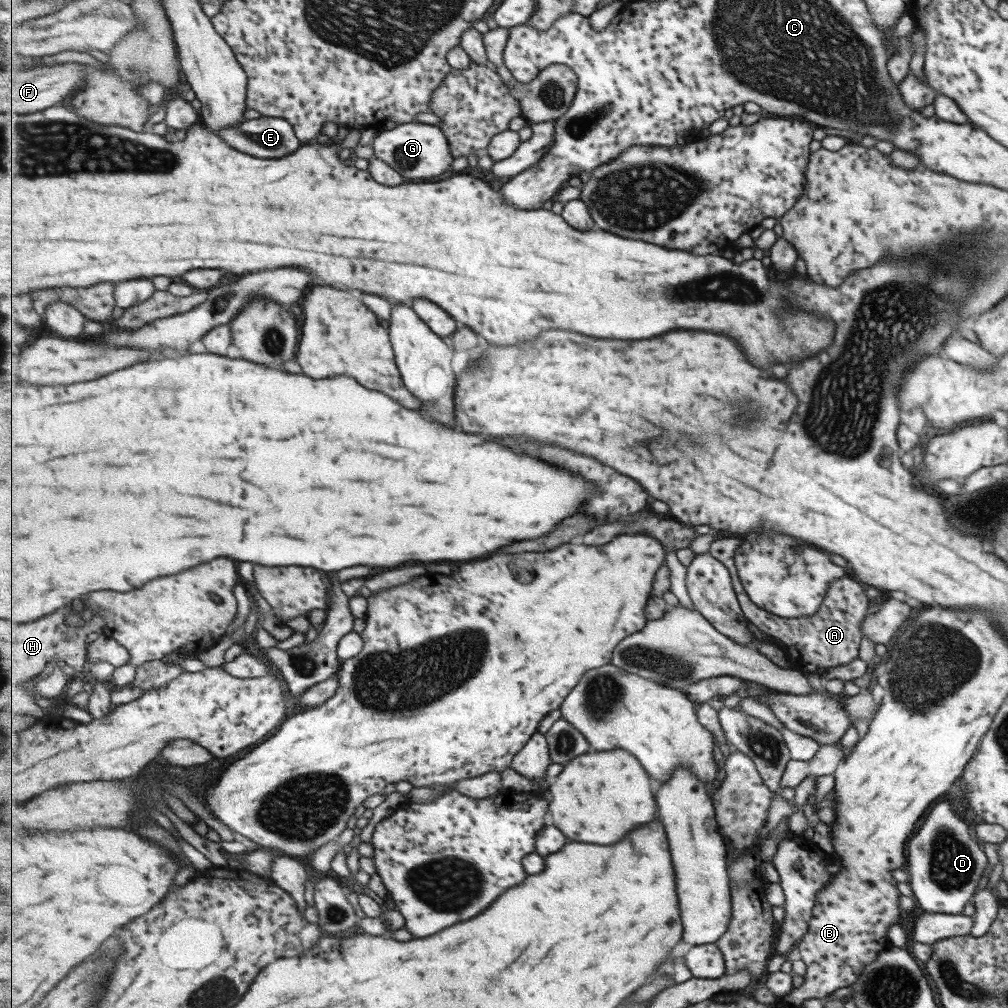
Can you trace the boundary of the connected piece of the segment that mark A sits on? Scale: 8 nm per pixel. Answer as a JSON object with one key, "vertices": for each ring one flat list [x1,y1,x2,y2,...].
{"vertices":[[725,535,712,542,709,552,729,570,733,590,737,594,739,606,747,620,769,635,773,642,786,652,792,665,803,674,820,673,827,667,847,664,857,658,857,647,861,637,860,622,867,610,864,586,852,578,844,576,829,585,827,596,824,597,823,604,815,614,799,618,778,617,753,603,738,577,736,550,743,541,744,538,738,535]]}

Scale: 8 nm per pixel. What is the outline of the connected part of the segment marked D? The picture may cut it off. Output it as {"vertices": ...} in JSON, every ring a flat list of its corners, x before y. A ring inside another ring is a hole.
{"vertices":[[937,802,927,812,915,835,906,840,904,870,910,876,911,898,922,911,961,914,963,906,971,901,987,860,979,844,971,839,967,825,949,802]]}

